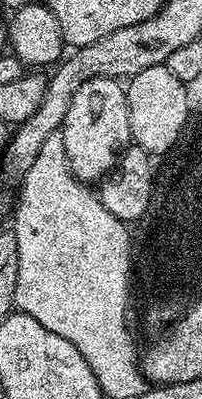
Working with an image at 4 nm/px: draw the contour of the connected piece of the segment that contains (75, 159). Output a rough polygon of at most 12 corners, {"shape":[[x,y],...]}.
{"shape":[[86,81],[58,134],[92,185],[132,143],[125,84]]}

